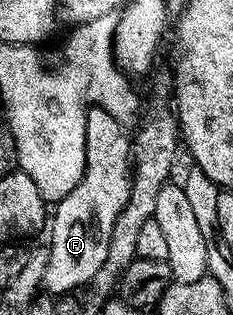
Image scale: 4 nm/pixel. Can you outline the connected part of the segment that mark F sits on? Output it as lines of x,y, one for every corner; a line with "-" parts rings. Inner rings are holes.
101,106
89,107
86,116
86,162
82,180
68,192
62,201
55,205
53,218
51,215
48,226
50,240
48,240
48,260
46,275
43,277
43,289
52,296
59,296
67,292
74,292
78,287
87,287
98,274
98,269
106,262
110,233
129,200
132,187
131,174
131,139
126,136
127,130
116,117
102,109

